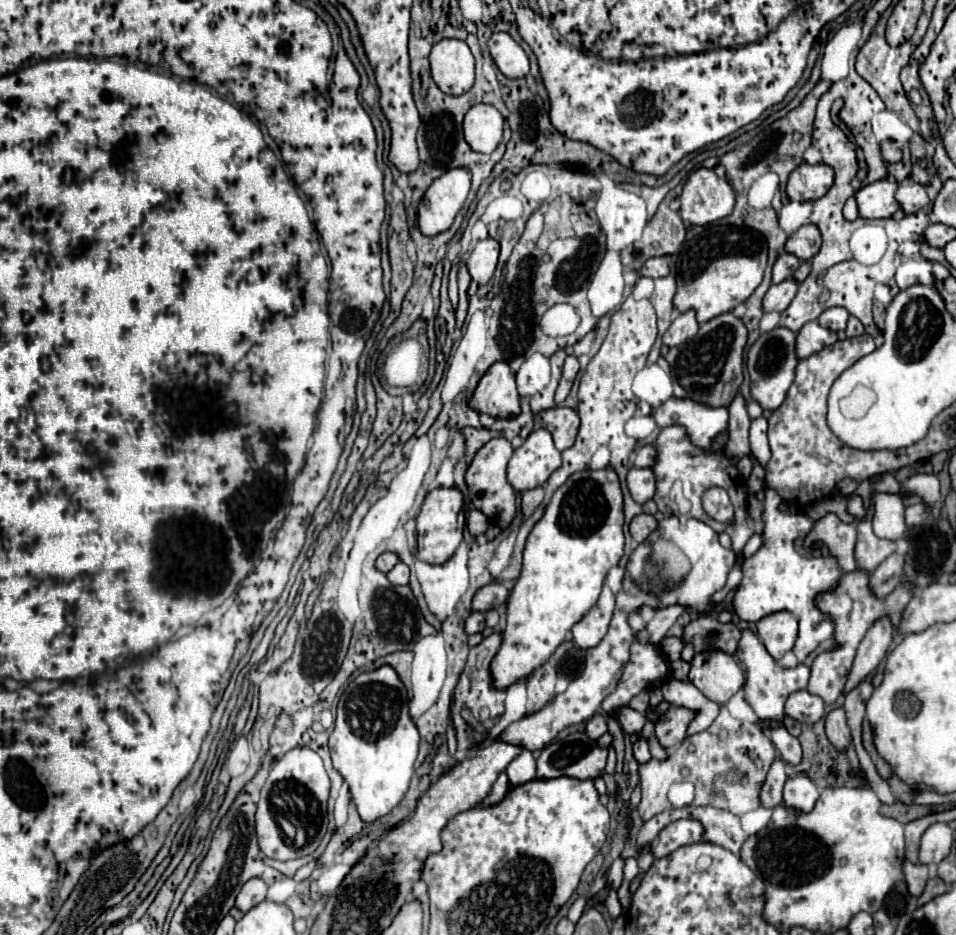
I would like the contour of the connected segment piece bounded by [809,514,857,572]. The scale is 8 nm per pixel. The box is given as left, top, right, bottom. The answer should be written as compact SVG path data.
M827 514L825 518L815 522L815 532L811 532L809 540L825 542L829 552L835 552L835 556L839 556L839 566L845 572L857 570L857 564L853 558L855 524L845 524L835 514Z

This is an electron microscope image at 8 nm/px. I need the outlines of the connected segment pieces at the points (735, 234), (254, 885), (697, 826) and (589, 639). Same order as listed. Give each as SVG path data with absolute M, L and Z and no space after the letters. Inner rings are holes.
M713 226L707 228L703 234L687 240L679 252L679 270L677 270L677 294L673 298L673 306L679 312L695 310L697 322L703 324L719 314L731 312L737 304L745 302L753 290L761 284L763 272L767 266L767 242L753 230L735 228L735 226Z
M251 878L249 882L243 884L235 906L241 912L249 912L253 906L257 906L259 902L263 902L267 896L267 884L261 878Z
M693 818L675 820L657 834L657 840L653 842L653 854L655 858L663 858L673 850L681 848L683 844L701 842L703 834L705 834L705 828L699 820L693 820Z
M603 586L603 592L601 592L597 604L571 630L575 646L579 646L581 650L595 648L607 634L613 610L615 610L615 596L607 586Z

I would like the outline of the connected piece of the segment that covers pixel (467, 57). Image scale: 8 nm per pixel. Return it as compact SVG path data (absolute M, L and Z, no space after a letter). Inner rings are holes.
M443 38L431 50L431 74L435 84L451 96L459 96L473 86L475 68L467 42Z

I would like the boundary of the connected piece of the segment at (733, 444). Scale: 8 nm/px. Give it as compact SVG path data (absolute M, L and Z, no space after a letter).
M739 394L729 406L729 442L723 450L727 458L743 458L751 454L749 424L751 424L751 418L745 408L745 398Z

